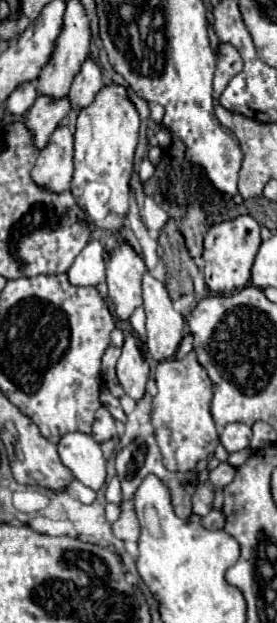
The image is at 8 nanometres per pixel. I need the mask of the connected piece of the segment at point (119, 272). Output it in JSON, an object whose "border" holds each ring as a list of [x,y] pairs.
{"border":[[[117,241],[113,249],[109,249],[107,259],[107,287],[109,287],[109,301],[119,319],[129,319],[135,307],[139,307],[141,301],[141,277],[147,271],[145,261],[139,257],[139,253],[125,241]]]}

